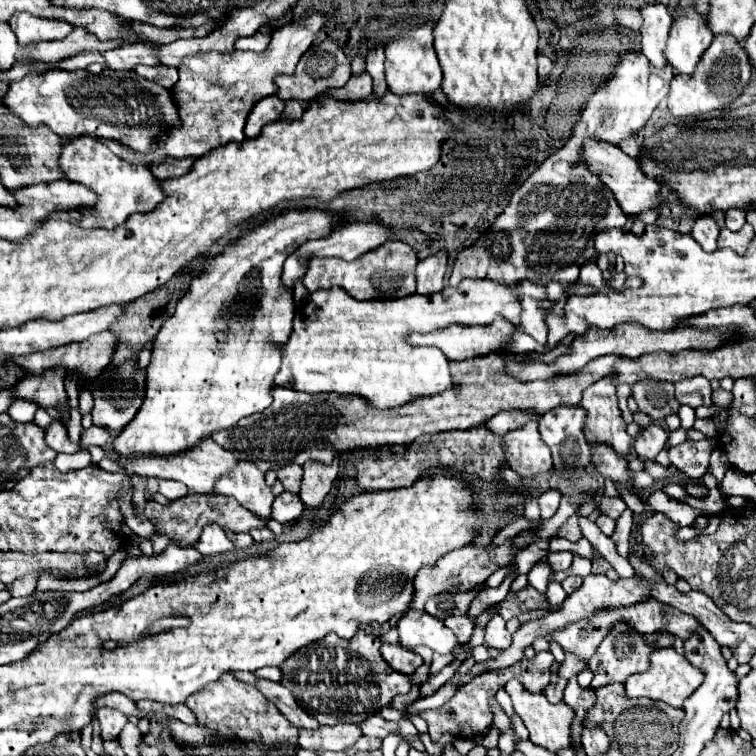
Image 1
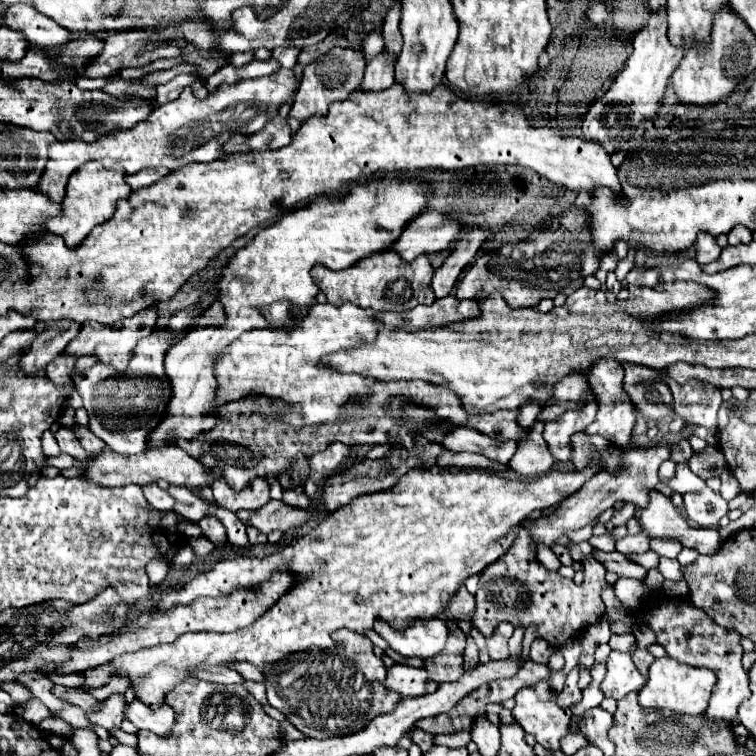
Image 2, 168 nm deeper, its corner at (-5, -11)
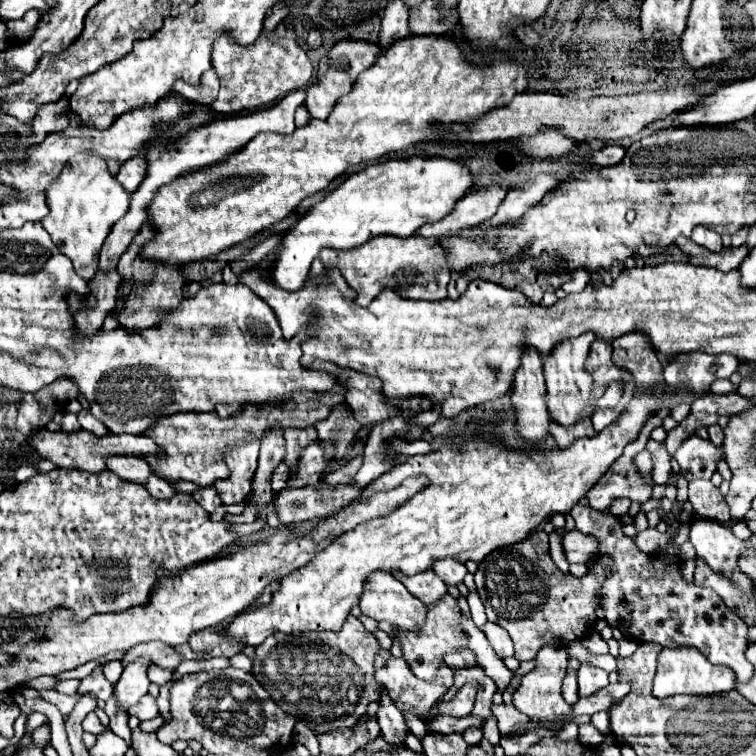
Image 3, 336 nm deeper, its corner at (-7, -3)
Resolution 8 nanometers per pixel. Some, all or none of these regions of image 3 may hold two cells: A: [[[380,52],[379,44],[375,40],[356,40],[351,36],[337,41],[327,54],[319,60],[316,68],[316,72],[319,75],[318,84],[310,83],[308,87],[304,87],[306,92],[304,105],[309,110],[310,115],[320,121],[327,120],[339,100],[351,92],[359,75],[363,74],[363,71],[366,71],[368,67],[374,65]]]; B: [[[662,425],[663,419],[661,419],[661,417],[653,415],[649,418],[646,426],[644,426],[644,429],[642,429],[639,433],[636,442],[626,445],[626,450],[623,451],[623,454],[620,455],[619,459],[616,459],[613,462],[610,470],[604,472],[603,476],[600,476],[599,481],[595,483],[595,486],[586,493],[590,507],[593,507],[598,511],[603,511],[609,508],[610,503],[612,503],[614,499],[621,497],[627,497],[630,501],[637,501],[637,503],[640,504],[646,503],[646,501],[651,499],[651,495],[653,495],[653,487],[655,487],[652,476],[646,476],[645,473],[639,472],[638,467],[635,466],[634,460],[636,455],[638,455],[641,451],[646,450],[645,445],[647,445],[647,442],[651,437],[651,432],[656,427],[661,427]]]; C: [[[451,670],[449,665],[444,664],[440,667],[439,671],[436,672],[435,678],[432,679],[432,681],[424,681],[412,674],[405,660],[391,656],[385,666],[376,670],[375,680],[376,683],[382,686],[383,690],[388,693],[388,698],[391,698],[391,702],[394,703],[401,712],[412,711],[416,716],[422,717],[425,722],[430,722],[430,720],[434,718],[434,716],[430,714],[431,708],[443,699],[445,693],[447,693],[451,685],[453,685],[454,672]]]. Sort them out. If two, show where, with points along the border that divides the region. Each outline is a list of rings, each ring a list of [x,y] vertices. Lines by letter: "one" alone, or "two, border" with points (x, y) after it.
A: one
B: one
C: one

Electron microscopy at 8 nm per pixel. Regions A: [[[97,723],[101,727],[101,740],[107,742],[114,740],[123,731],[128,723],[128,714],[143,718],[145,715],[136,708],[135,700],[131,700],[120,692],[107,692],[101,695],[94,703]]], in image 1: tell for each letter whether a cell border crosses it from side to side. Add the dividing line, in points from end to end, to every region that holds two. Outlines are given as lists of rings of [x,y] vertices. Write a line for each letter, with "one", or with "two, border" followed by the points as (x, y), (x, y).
A: two, border (95, 709), (102, 705), (108, 705), (119, 709), (126, 715)

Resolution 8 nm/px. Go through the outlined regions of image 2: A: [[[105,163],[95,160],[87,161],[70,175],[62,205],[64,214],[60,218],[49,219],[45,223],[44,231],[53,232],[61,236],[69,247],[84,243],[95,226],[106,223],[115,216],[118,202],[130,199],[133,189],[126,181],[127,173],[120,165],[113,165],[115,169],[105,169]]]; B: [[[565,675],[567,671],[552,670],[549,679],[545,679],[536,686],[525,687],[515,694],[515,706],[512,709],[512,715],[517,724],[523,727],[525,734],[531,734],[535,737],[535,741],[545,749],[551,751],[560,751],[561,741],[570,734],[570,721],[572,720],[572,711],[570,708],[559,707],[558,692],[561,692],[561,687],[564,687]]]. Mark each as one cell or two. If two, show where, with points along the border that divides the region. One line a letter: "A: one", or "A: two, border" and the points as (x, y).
A: one
B: one

